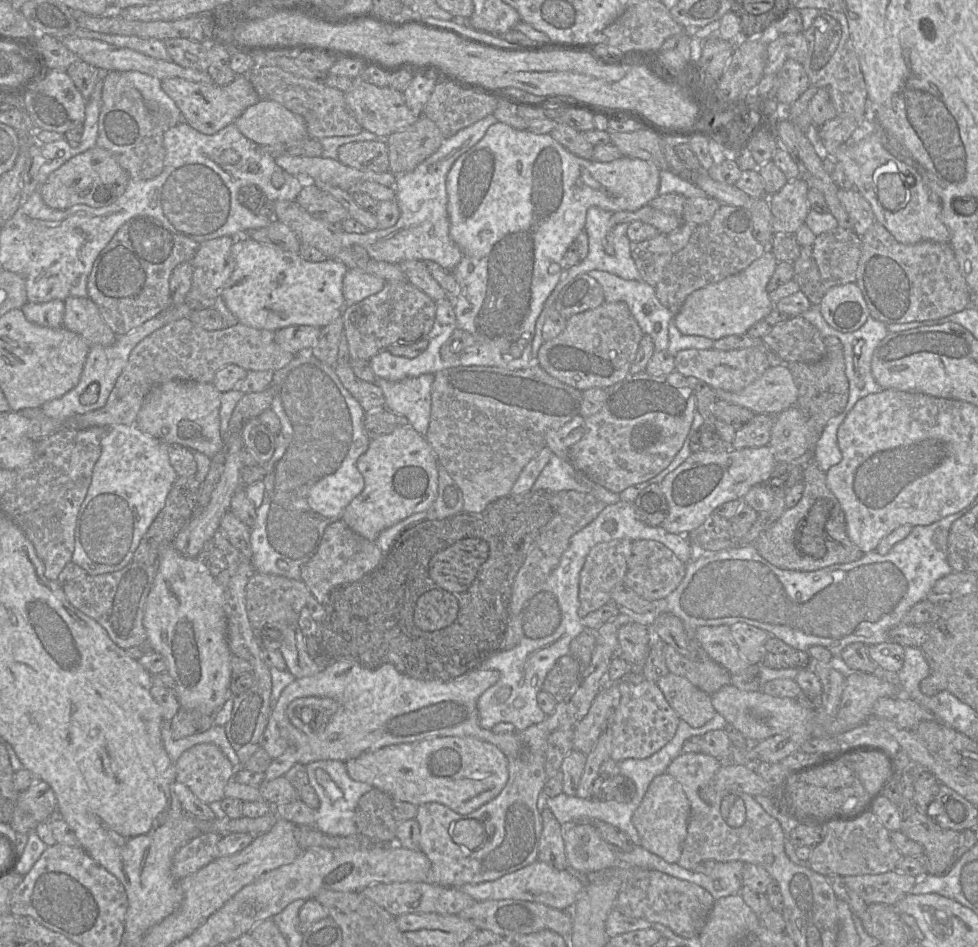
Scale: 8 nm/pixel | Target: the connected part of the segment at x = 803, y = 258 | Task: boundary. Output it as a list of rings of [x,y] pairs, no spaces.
[[[812,245],[801,246],[798,259],[793,263],[793,279],[812,305],[819,305],[827,291],[820,281]]]

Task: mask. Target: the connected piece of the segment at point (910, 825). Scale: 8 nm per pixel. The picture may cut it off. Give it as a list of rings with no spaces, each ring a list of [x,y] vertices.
[[[916,806],[902,808],[901,832],[919,843],[928,860],[928,874],[945,875],[957,861],[962,832],[939,826]]]

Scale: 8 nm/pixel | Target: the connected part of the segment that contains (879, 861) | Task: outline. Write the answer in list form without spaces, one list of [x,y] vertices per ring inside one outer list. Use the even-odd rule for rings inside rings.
[[[869,812],[853,821],[834,821],[823,828],[823,840],[812,847],[809,868],[820,875],[876,875],[895,871],[902,855],[890,839],[890,832]]]

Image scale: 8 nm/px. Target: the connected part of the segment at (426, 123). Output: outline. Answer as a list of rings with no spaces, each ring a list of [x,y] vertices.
[[[419,117],[411,126],[387,137],[389,172],[400,175],[414,170],[439,149],[443,140],[432,120]]]

